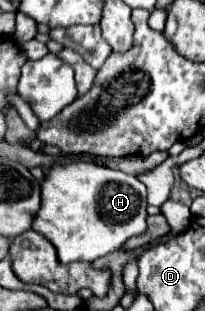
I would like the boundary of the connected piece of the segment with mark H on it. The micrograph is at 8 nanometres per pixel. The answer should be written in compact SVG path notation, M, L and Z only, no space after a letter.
M68 163L68 165L54 165L46 171L42 187L42 205L34 213L32 229L40 235L44 235L56 249L60 263L90 263L98 257L104 257L116 249L122 247L122 243L132 237L140 235L146 229L146 185L124 171L100 167L94 163Z

